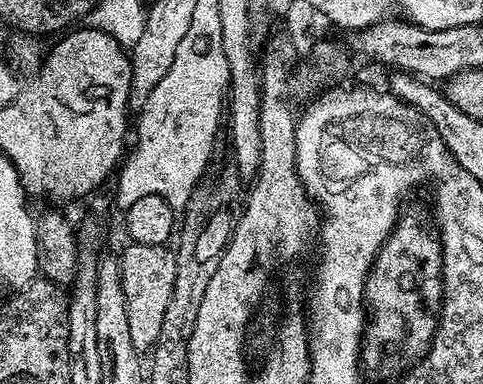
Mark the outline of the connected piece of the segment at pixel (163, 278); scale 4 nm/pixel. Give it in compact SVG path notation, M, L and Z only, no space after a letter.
M130 242L127 245L127 248L120 252L120 263L124 296L128 302L128 330L132 333L132 346L136 346L138 353L146 354L153 349L154 343L160 338L164 312L168 310L168 302L172 298L172 288L176 282L176 258L174 252L166 244L135 244Z

